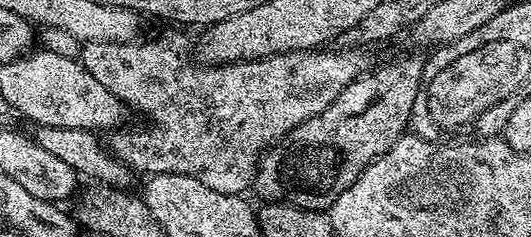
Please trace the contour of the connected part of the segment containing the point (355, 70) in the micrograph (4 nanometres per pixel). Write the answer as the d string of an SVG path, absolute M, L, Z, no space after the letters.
M175 28L165 29L168 29L165 33L139 43L83 42L79 60L90 71L90 75L94 75L98 83L102 83L118 100L123 101L129 110L136 112L137 109L142 116L149 117L156 124L149 129L117 128L109 136L113 137L107 138L107 148L123 165L131 167L137 174L190 175L198 179L198 183L206 183L206 187L226 195L243 194L243 189L247 185L249 188L256 180L256 166L260 164L264 150L306 119L326 111L326 107L336 101L338 94L365 76L369 68L363 48L344 49L335 53L332 47L321 47L279 53L273 57L263 57L260 61L235 61L232 65L200 63L195 69L192 66L190 41L188 45L187 39L180 34L183 32Z

